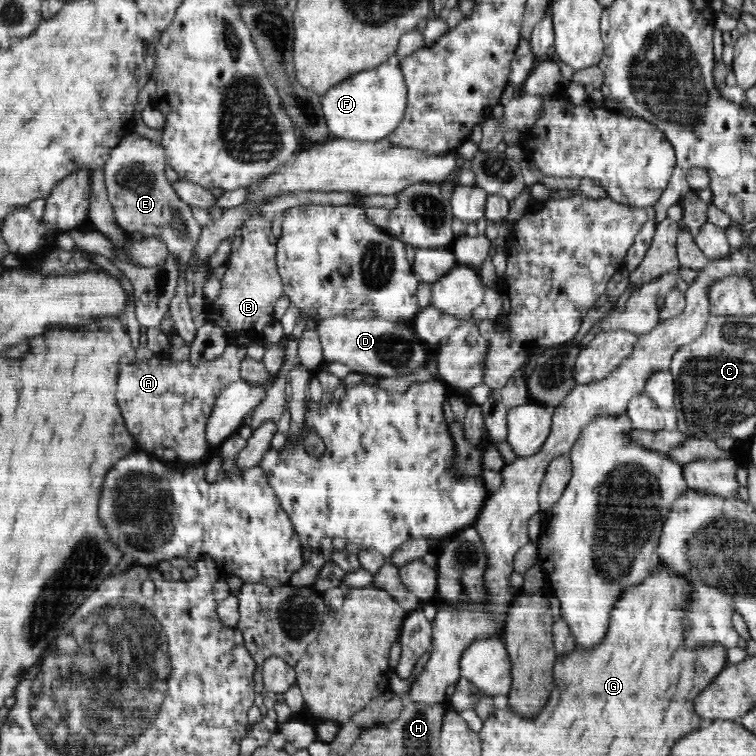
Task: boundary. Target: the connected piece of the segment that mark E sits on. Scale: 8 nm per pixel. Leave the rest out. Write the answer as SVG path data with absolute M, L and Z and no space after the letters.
M130 132L112 149L103 166L104 180L118 226L128 234L142 232L145 237L158 237L164 241L169 253L178 258L179 277L174 296L169 302L168 313L174 320L177 333L183 338L185 345L191 347L197 329L187 301L186 266L193 258L196 240L198 240L203 226L192 214L190 205L180 200L178 193L172 189L172 185L166 179L166 170L164 169L166 160L165 149L161 144L138 133Z

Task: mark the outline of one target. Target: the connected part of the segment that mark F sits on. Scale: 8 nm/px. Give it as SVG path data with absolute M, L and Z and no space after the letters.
M392 56L376 68L356 72L322 94L326 125L332 138L380 142L398 128L406 113L407 88L402 69Z

